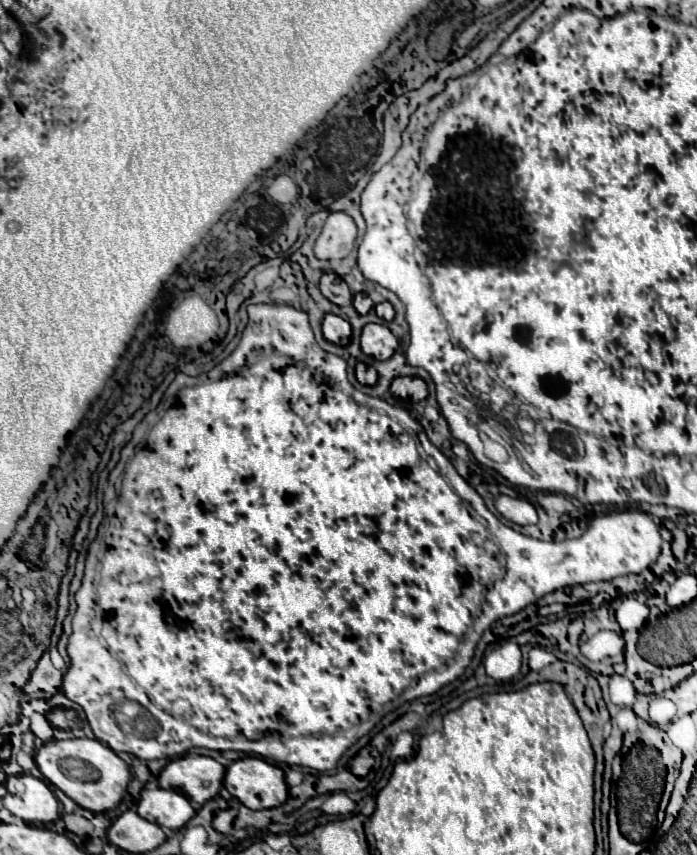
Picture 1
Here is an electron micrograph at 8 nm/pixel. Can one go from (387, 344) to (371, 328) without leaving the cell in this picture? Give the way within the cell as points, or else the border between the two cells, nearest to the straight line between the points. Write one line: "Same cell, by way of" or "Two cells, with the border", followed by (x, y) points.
Same cell, by way of (388, 340)

